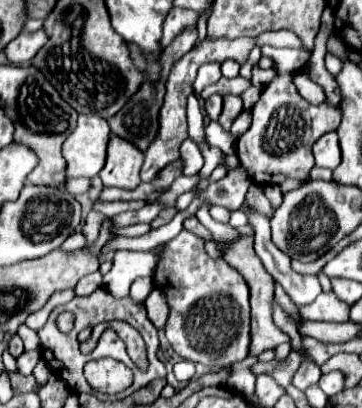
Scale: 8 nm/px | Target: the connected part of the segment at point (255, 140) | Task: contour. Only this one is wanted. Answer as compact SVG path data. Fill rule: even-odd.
M265 45L261 51L263 55L275 61L279 75L269 85L265 85L261 99L251 109L253 113L251 127L247 129L247 133L243 133L237 139L237 155L239 155L241 167L247 171L247 175L255 183L261 183L261 187L267 187L273 183L279 185L287 179L307 181L315 165L311 147L321 135L335 131L339 127L343 117L341 107L331 105L327 101L323 101L321 105L311 105L297 93L291 77L293 73L299 71L299 67L305 67L305 63L309 61L309 55L305 51L277 49L271 45Z

